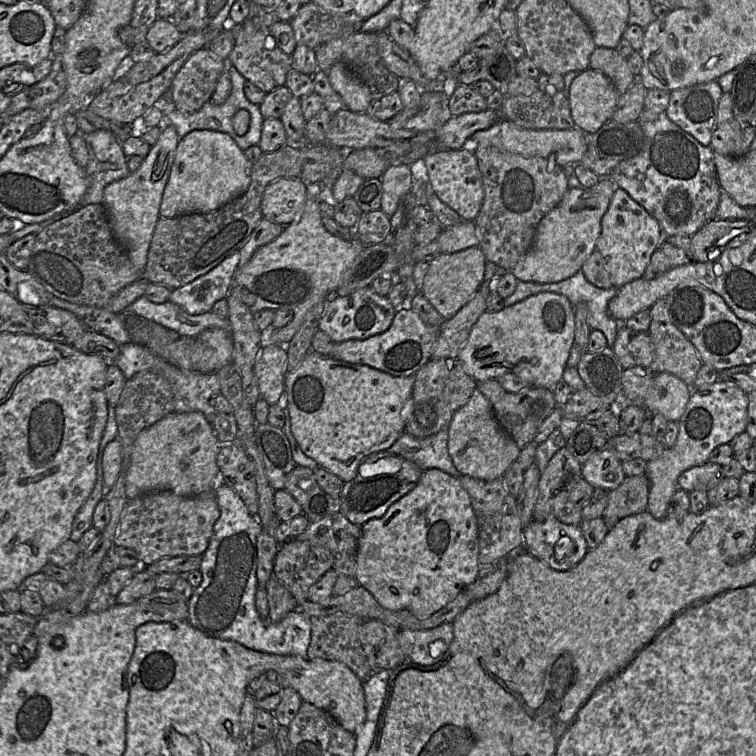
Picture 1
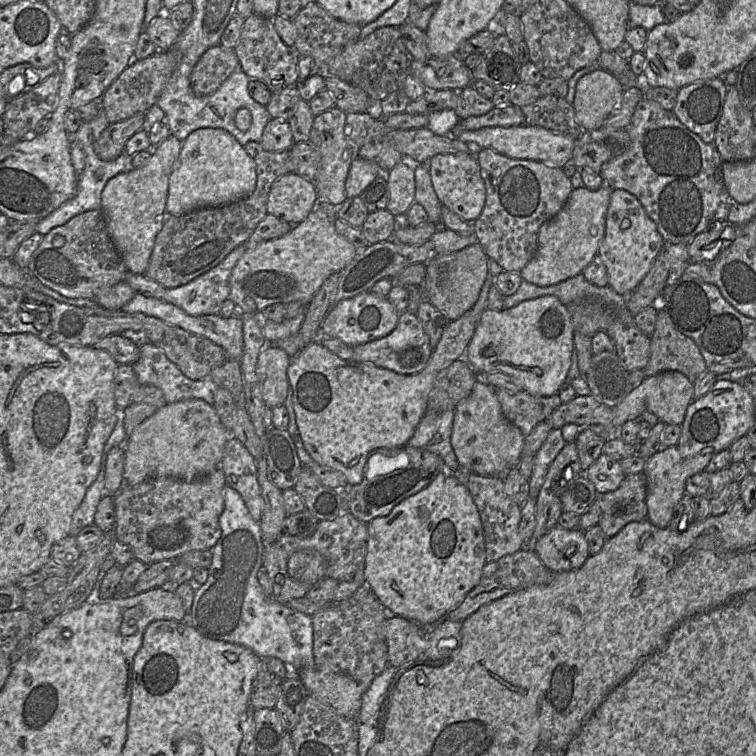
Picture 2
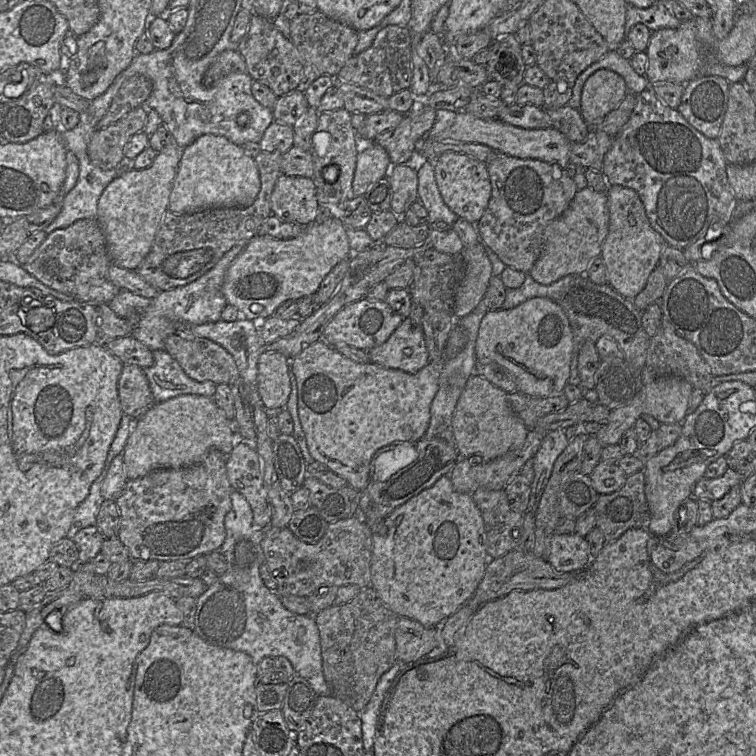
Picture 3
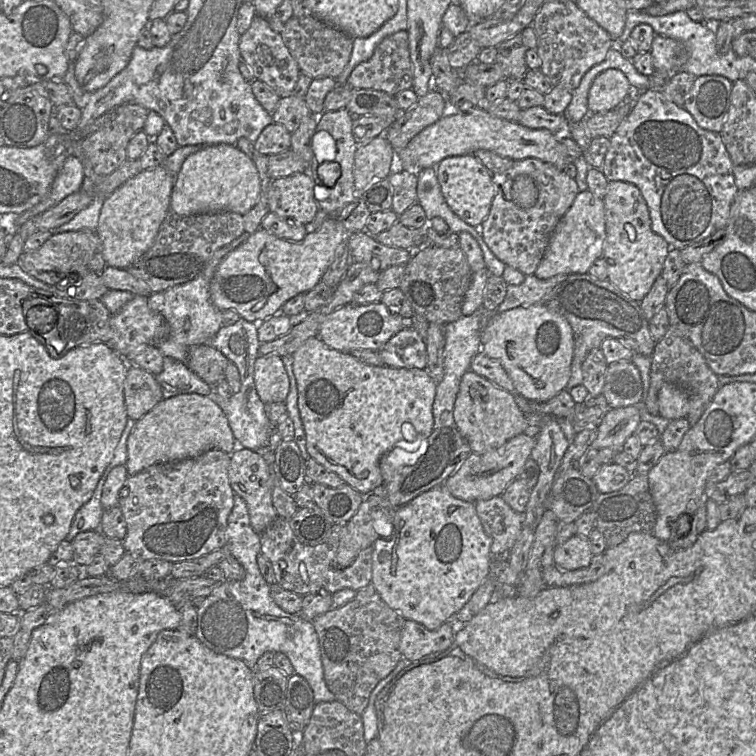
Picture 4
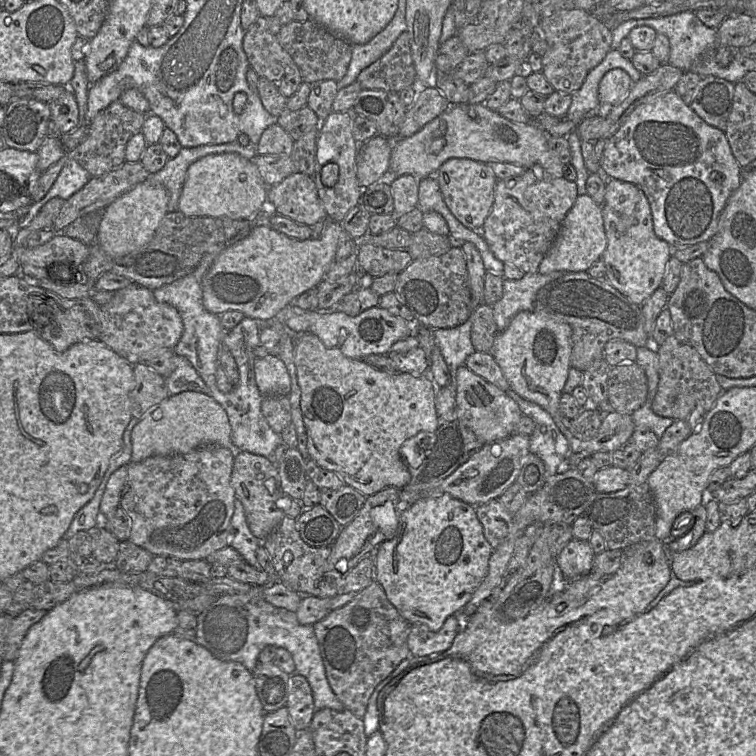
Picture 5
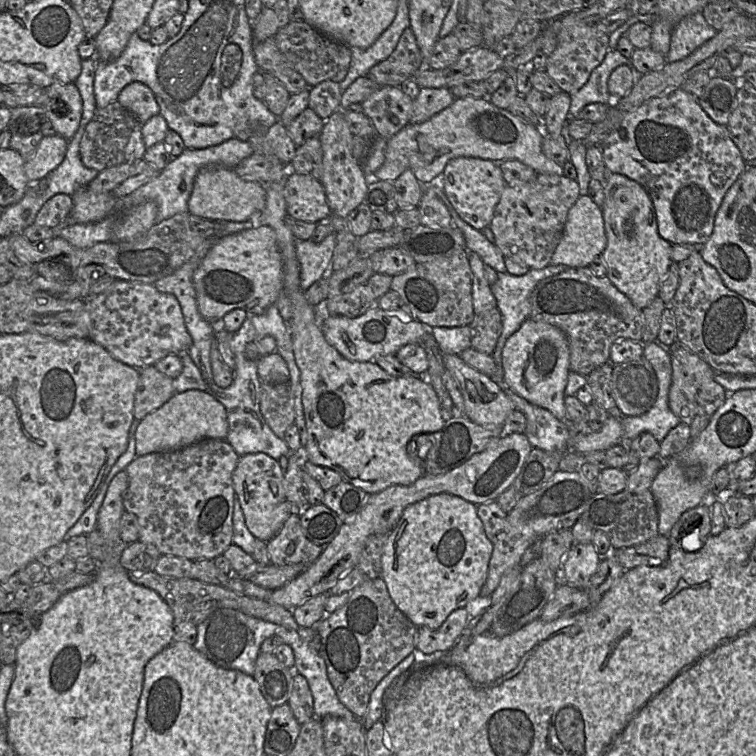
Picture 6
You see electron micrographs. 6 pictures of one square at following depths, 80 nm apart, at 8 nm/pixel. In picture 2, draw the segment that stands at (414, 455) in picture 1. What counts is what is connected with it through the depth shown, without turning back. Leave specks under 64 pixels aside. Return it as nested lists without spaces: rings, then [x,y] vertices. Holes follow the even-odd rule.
[[[455,409],[442,413],[426,411],[407,446],[424,449],[438,455],[445,471],[456,473],[459,463],[451,446],[451,434]]]

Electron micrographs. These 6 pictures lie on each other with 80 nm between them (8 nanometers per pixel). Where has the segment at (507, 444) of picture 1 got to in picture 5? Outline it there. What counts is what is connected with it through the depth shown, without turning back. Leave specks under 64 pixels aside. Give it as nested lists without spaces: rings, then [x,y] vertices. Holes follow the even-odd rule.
[[[466,365],[456,371],[456,417],[457,420],[484,443],[502,440],[515,433],[522,412],[506,392],[476,375]]]

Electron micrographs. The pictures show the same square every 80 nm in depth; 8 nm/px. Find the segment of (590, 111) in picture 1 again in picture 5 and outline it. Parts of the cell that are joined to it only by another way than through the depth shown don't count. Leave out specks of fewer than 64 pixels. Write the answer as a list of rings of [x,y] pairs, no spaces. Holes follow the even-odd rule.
[[[615,68],[608,71],[599,83],[598,97],[604,108],[620,104],[628,95],[633,83],[626,71]]]

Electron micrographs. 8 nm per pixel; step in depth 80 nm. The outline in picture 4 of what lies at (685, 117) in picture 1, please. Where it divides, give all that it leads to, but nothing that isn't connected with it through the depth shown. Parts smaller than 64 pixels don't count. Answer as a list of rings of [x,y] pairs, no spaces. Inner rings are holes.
[[[723,76],[696,77],[683,108],[704,130],[720,133],[730,105],[733,82]]]

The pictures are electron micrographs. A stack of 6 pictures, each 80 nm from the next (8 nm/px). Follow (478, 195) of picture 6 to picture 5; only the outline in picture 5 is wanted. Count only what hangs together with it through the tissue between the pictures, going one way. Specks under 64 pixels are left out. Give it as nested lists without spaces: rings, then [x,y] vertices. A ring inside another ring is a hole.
[[[451,158],[438,169],[434,176],[445,203],[455,217],[483,237],[483,226],[492,210],[498,181],[490,165],[468,158]]]

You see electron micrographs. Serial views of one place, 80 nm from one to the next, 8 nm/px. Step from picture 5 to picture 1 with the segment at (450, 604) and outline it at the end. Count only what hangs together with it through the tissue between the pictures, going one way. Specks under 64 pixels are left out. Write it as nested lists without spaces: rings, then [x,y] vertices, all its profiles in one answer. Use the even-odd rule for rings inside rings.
[[[440,469],[424,470],[416,486],[382,517],[361,525],[355,578],[386,609],[408,610],[418,619],[426,619],[471,584],[479,569],[478,526],[470,497],[459,479]]]

